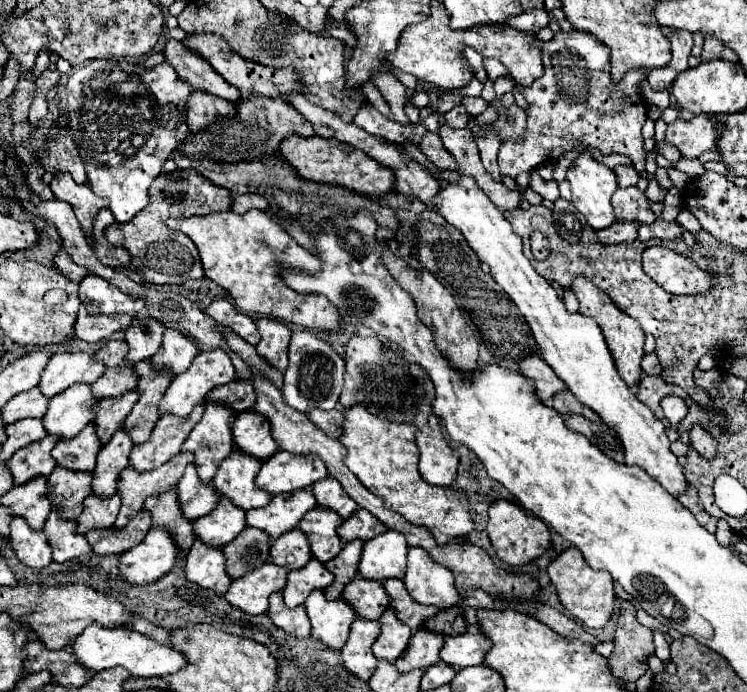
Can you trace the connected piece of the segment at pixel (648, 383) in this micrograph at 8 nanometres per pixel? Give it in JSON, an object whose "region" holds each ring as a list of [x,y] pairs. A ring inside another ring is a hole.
{"region":[[[643,376],[635,390],[637,390],[637,398],[639,398],[643,404],[647,404],[647,406],[651,408],[651,412],[653,412],[659,420],[663,420],[663,422],[669,426],[667,418],[665,418],[663,412],[661,412],[659,402],[661,402],[661,398],[665,398],[667,394],[681,394],[679,386],[667,386],[667,382],[665,382],[663,378],[657,378],[657,376]]]}

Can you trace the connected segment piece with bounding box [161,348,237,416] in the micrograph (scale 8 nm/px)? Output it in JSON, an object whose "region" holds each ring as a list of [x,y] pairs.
{"region":[[[215,348],[215,350],[209,350],[209,352],[199,352],[199,356],[193,358],[189,370],[175,376],[173,382],[169,384],[165,396],[161,398],[161,414],[187,416],[193,410],[193,406],[205,404],[205,398],[213,388],[217,388],[221,384],[227,384],[227,382],[233,382],[235,378],[237,378],[235,366],[233,366],[233,362],[231,362],[231,358],[225,350]]]}

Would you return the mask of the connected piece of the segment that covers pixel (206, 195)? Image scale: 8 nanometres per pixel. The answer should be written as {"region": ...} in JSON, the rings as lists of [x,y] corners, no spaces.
{"region":[[[175,170],[161,172],[151,188],[149,188],[149,206],[141,210],[133,220],[121,224],[115,222],[105,228],[105,238],[113,246],[121,246],[131,254],[135,270],[147,280],[155,284],[183,284],[187,280],[203,278],[203,266],[197,254],[197,248],[189,240],[189,236],[181,232],[173,232],[165,226],[165,220],[179,216],[205,216],[213,212],[221,212],[231,208],[231,194],[207,178],[197,170]]]}

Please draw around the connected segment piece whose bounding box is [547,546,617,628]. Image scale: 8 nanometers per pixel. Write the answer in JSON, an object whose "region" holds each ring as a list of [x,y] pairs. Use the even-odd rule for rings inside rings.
{"region":[[[571,546],[569,550],[563,552],[561,558],[555,558],[547,566],[549,578],[557,588],[561,604],[575,616],[579,618],[587,628],[603,628],[609,618],[613,616],[613,604],[615,604],[615,588],[613,588],[613,578],[609,572],[597,572],[587,566],[583,560],[583,554]]]}

